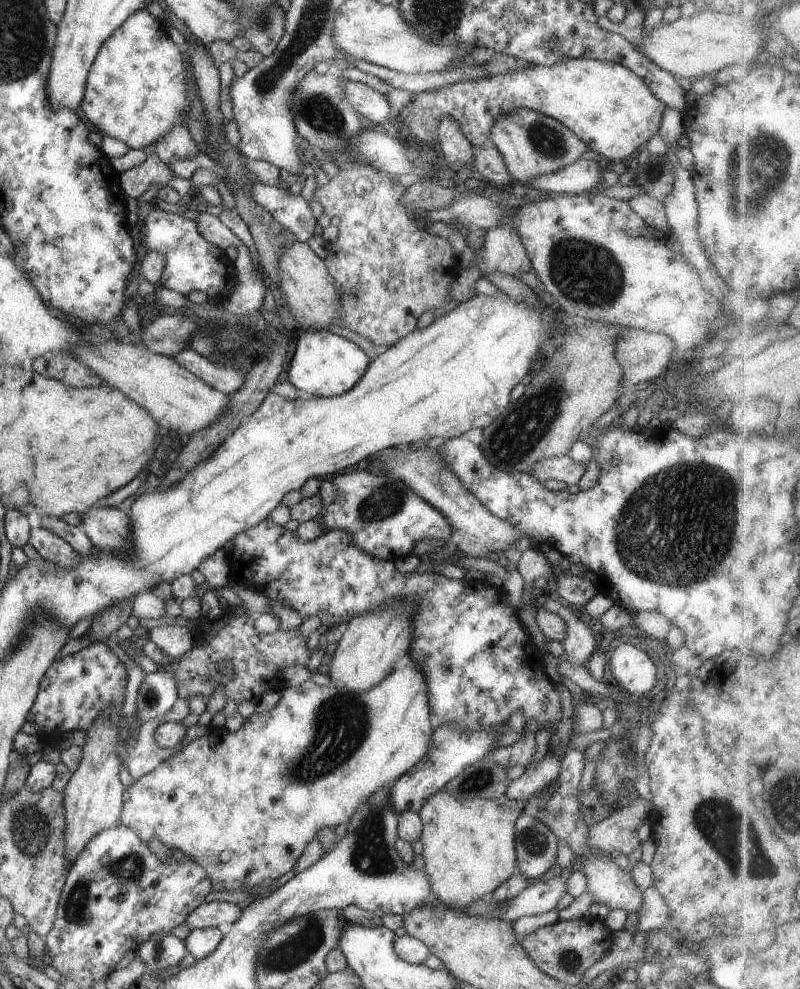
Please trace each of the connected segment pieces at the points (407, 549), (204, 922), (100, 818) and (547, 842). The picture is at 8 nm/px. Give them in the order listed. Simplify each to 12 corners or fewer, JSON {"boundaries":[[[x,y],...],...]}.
{"boundaries":[[[364,470],[321,481],[325,526],[381,559],[451,537],[402,481]],[[227,901],[201,904],[185,920],[192,929],[234,924],[244,910]],[[101,713],[64,787],[65,862],[118,826],[119,727]],[[527,810],[515,822],[517,868],[540,878],[557,836]]]}

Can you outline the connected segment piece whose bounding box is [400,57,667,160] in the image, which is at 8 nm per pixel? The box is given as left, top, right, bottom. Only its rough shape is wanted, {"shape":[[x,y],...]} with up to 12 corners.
{"shape":[[582,57],[416,93],[408,142],[441,152],[459,124],[489,145],[499,117],[559,120],[626,160],[667,108],[618,63]]}

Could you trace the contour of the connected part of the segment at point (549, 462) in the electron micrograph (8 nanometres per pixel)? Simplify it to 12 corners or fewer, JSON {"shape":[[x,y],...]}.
{"shape":[[570,455],[539,460],[530,474],[578,485],[587,464]]}

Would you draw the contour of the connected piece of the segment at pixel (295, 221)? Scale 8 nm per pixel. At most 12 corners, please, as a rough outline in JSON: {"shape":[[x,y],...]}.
{"shape":[[253,184],[249,194],[296,241],[314,236],[317,221],[302,195]]}

